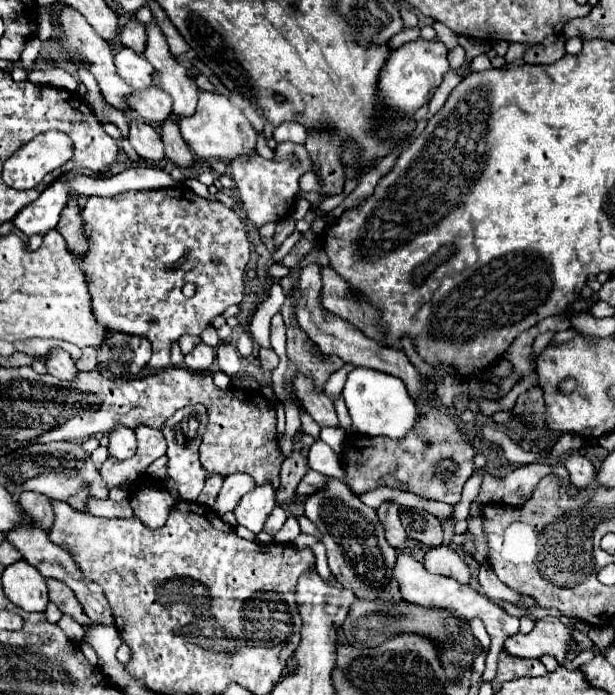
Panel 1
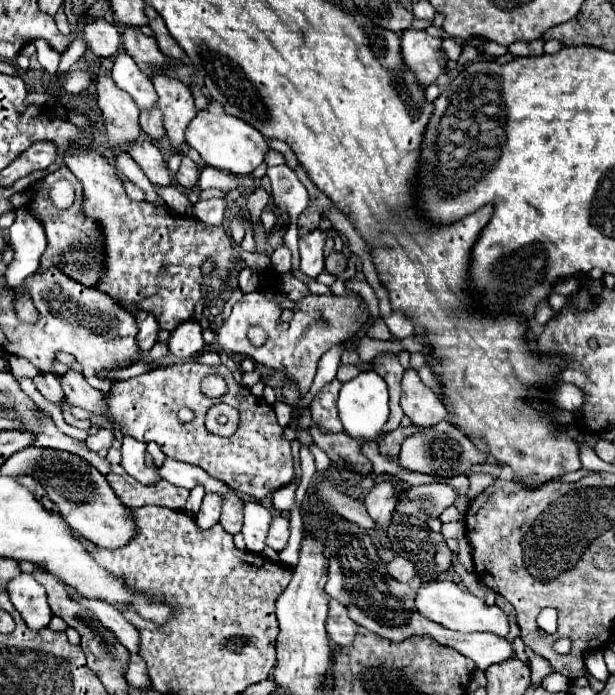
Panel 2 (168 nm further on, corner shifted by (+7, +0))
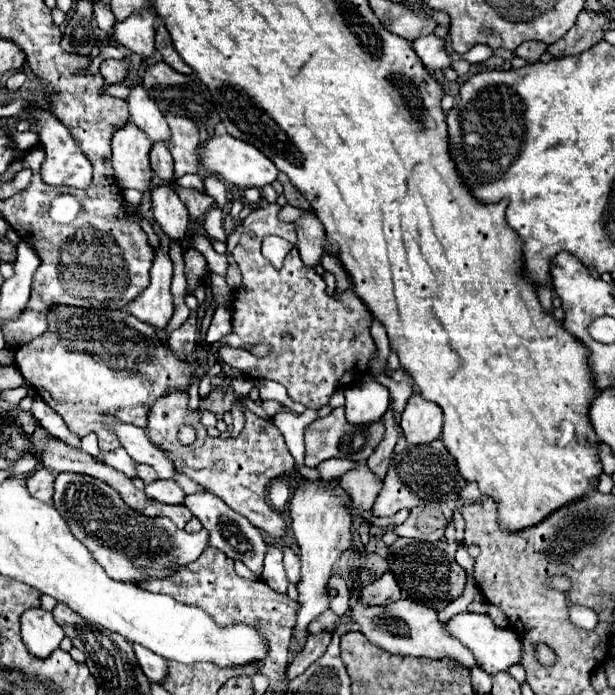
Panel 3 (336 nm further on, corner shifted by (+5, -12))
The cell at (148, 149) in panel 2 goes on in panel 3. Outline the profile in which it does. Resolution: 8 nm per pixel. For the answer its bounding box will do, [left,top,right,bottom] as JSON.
[151,182,189,240]

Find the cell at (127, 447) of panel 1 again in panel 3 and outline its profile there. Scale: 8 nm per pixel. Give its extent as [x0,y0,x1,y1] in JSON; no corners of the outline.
[145,480,185,504]

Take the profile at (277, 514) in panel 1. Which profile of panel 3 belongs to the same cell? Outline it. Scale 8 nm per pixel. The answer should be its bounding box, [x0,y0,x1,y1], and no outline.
[283,546,299,584]

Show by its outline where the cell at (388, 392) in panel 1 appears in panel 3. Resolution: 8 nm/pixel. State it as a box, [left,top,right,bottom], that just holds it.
[345,380,389,424]

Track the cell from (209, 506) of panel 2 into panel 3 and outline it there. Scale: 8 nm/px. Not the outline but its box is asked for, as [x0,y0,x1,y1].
[53,474,209,582]

